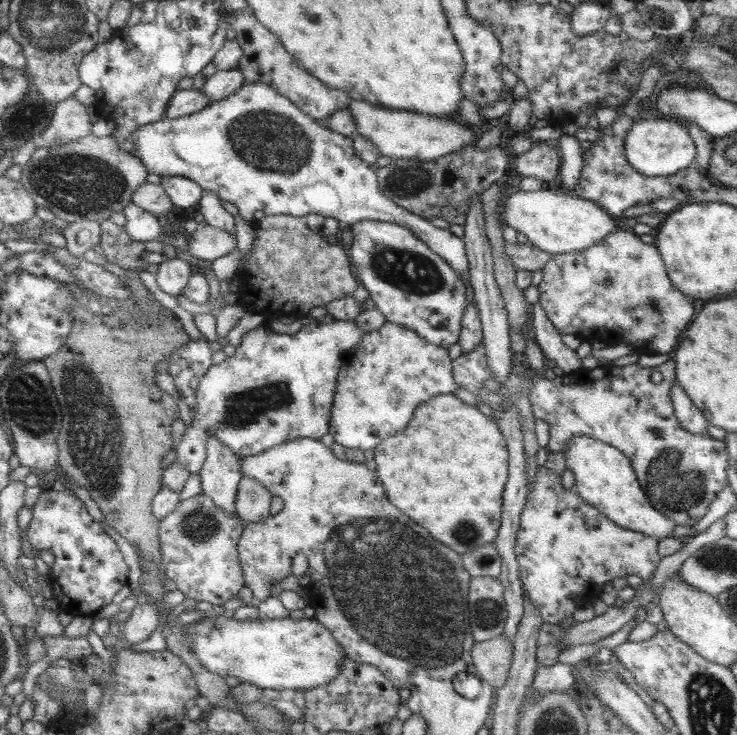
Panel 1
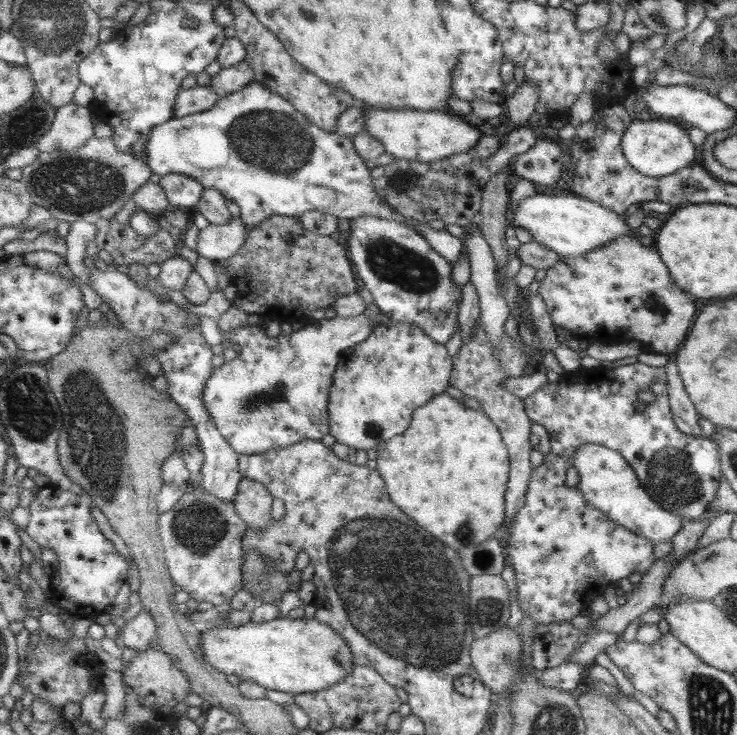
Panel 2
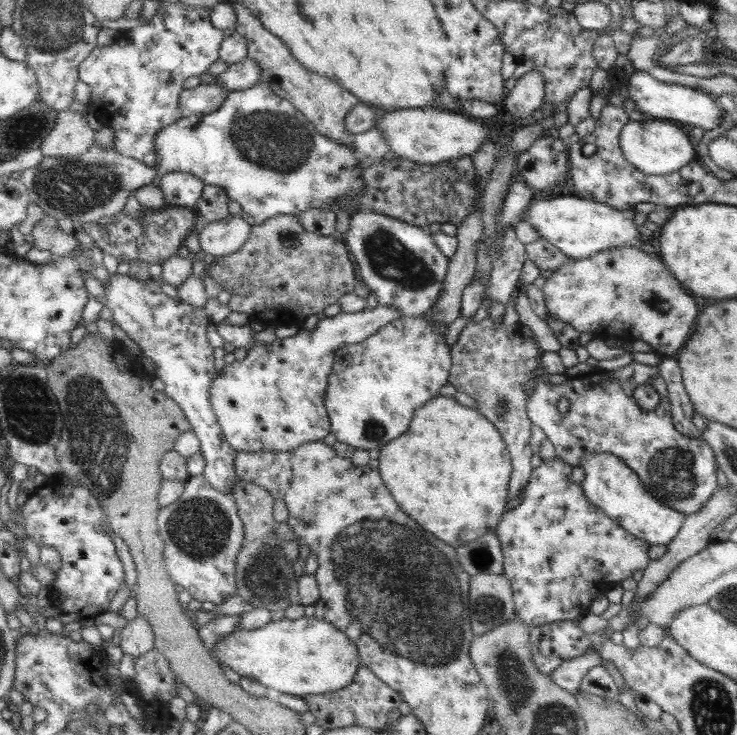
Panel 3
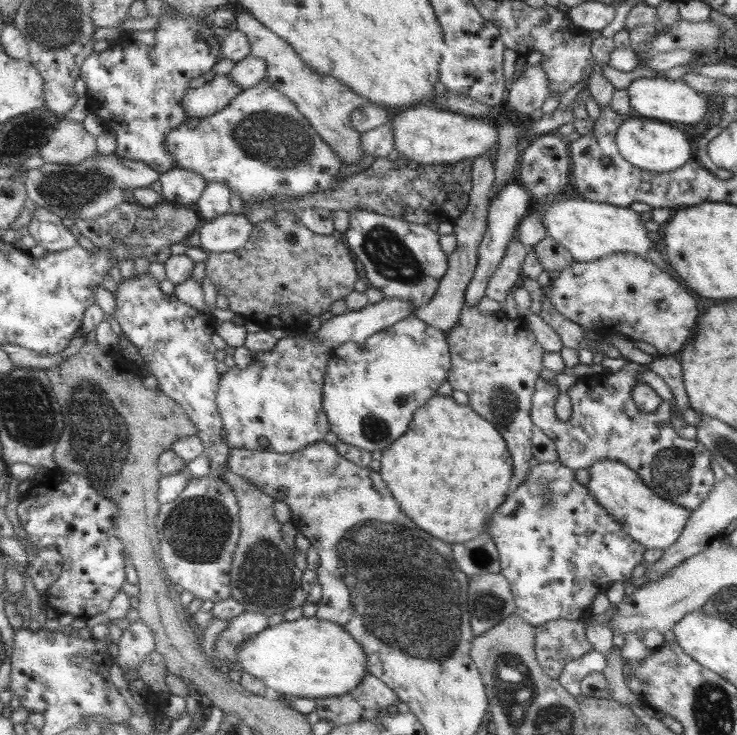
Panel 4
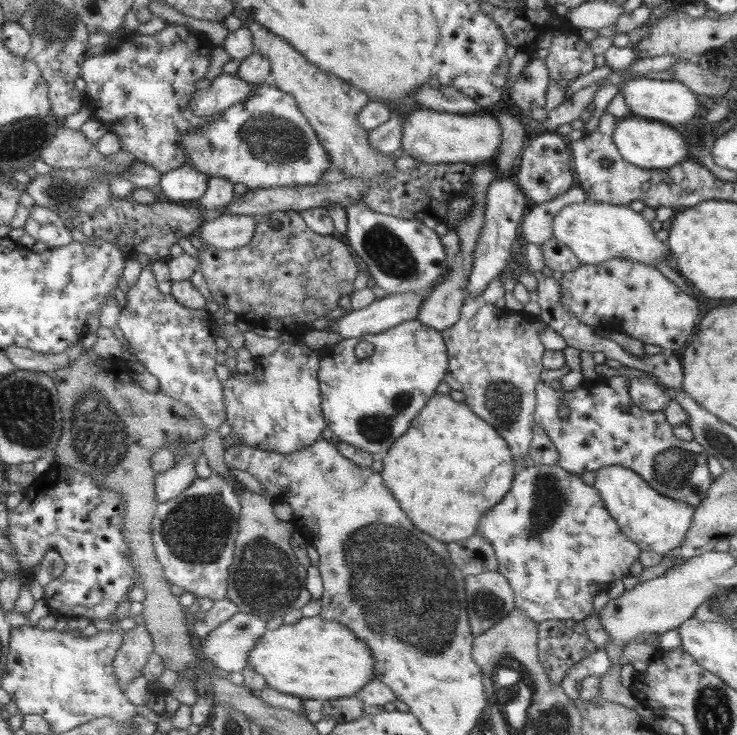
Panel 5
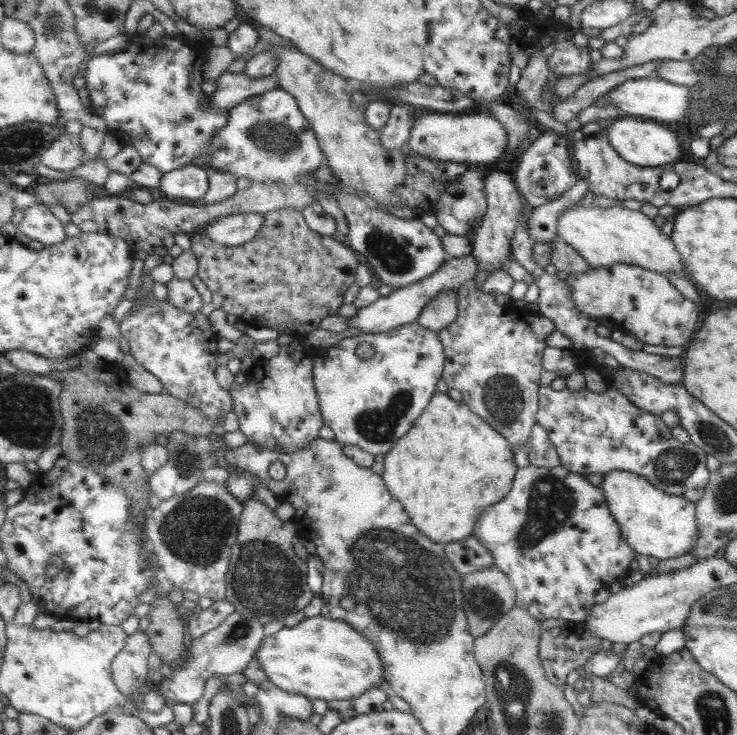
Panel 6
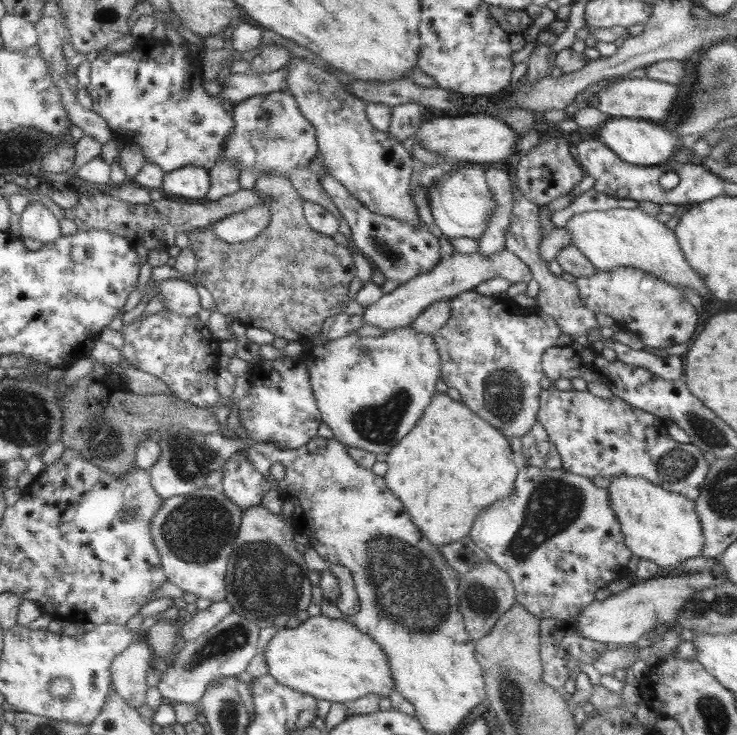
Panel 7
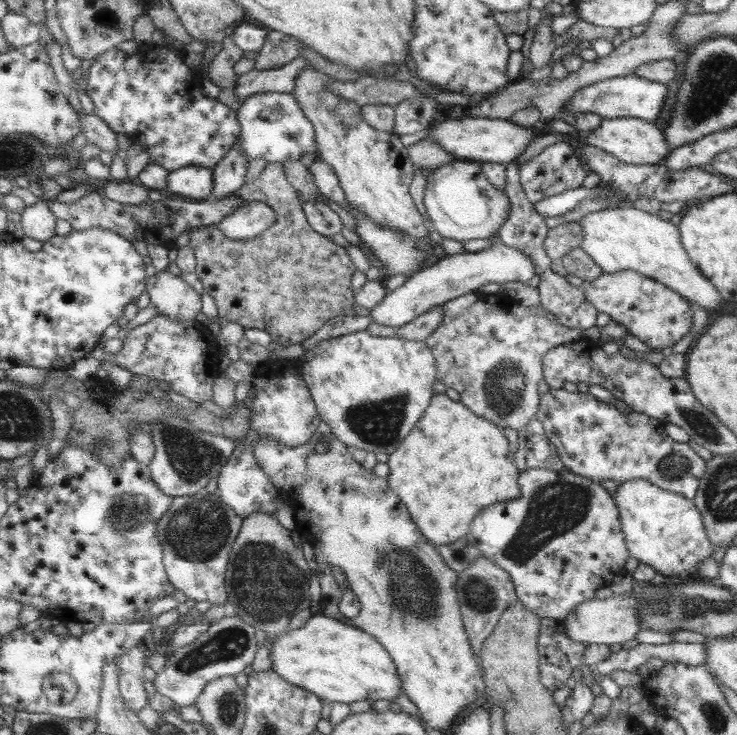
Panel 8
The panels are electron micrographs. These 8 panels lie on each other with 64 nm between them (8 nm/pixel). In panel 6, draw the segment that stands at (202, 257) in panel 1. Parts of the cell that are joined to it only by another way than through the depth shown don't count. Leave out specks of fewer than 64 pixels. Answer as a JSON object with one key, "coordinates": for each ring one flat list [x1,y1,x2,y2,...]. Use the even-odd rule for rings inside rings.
{"coordinates":[[256,212,219,217,205,229,209,238,221,246,247,245,259,235,265,215]]}

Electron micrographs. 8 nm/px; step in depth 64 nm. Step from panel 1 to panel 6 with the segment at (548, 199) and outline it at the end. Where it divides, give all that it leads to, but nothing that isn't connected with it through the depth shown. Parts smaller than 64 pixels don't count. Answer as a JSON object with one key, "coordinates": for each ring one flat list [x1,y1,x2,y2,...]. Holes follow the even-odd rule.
{"coordinates":[[618,204,606,208,573,207,569,211,562,211,558,220,557,234,561,242,575,250,589,267,613,267,617,263,625,263,653,271,663,277,666,277,667,273,675,273,686,280,691,280,687,278,689,274,683,270,671,240,664,236,652,219,648,219,641,211,630,210]]}

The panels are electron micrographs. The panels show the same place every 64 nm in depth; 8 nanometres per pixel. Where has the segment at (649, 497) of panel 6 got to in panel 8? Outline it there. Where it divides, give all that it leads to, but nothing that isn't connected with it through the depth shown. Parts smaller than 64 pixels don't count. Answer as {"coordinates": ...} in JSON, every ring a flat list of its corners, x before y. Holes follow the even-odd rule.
{"coordinates":[[639,478,617,484,617,490,612,496,620,515,620,529,624,533,624,543,629,556,633,556,639,563,653,567,657,577,660,578,692,580,698,577,697,564,704,558,709,558,712,548,702,518,695,509,692,499,673,494]]}

